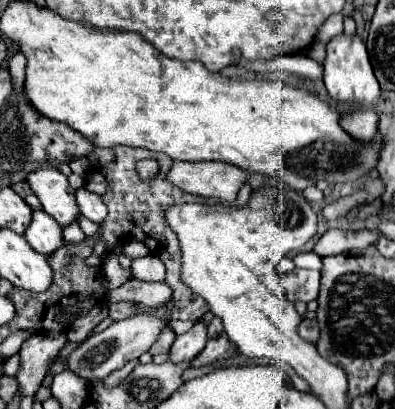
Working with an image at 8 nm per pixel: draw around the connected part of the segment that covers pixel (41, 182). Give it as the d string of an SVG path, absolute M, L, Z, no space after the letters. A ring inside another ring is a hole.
M41 168L29 174L29 186L37 194L43 210L53 216L61 228L79 222L81 210L75 202L75 190L55 168Z

